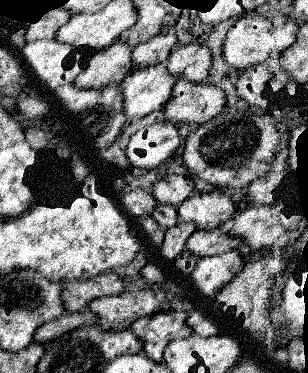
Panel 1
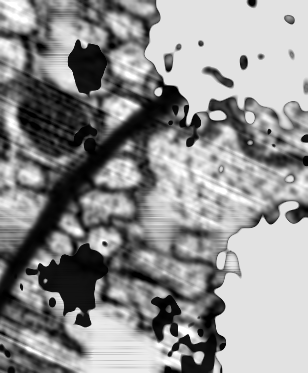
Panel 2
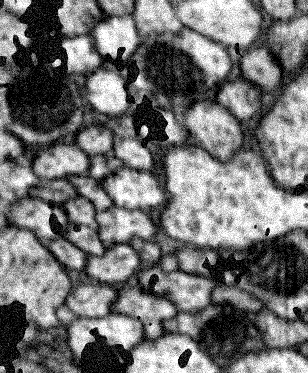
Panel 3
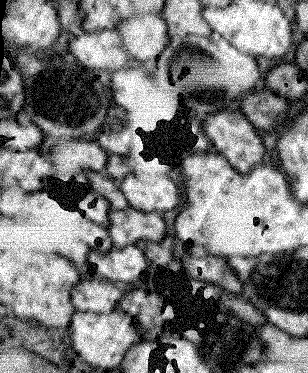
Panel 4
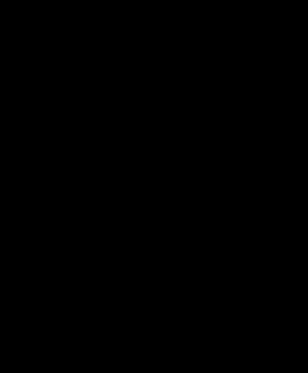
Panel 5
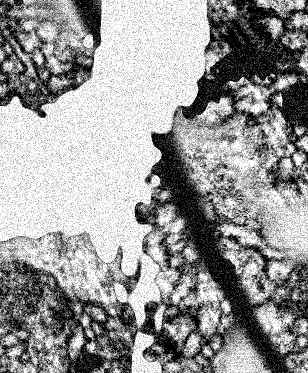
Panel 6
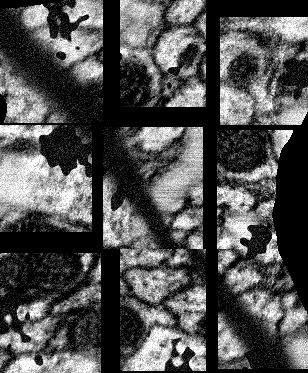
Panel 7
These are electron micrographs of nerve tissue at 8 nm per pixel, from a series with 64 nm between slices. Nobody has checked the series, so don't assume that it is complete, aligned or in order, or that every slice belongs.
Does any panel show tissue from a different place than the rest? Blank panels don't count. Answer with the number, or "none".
6

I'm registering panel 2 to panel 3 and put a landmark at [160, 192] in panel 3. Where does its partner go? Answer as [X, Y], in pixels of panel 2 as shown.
[138, 172]

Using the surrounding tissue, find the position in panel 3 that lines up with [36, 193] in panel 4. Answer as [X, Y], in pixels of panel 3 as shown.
[17, 200]

